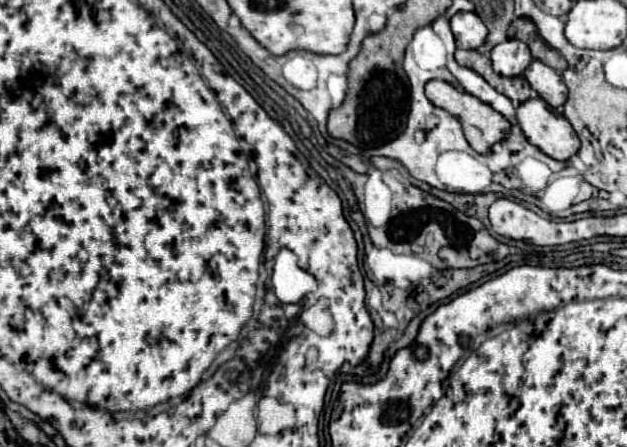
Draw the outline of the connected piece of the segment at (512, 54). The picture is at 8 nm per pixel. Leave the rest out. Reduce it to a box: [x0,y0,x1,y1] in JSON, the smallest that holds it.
[490,38,532,76]

